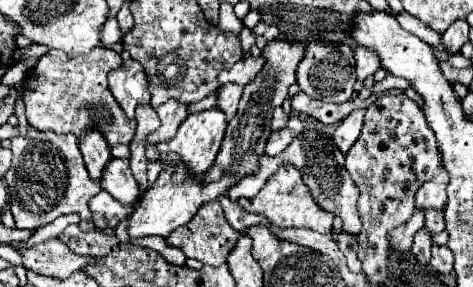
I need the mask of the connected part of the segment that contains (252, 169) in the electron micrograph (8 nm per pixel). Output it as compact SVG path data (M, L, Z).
M269 41L267 47L263 49L265 65L261 73L243 89L241 103L237 115L229 121L221 151L213 163L213 167L205 173L205 183L217 181L223 175L233 175L233 177L245 177L245 175L257 175L259 171L259 159L265 155L265 143L271 135L271 119L275 107L281 107L283 101L289 97L289 85L295 83L295 71L299 61L303 59L305 47L301 43L287 43L287 41Z

